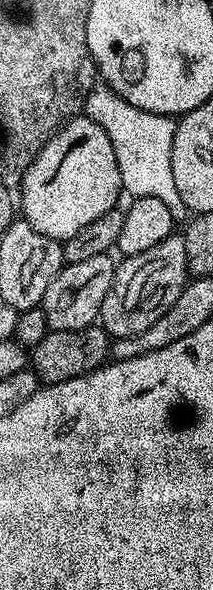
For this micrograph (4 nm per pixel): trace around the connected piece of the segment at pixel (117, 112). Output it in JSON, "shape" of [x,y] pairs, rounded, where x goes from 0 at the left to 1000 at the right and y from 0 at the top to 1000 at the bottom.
{"shape":[[[446,142],[399,159],[399,198],[432,202],[526,237],[526,258],[545,258],[545,278],[563,285],[573,320],[615,337],[728,336],[789,346],[822,378],[878,375],[883,358],[845,325],[826,325],[826,305],[808,305],[808,237],[817,236],[822,202],[789,193],[676,190],[601,169],[563,164],[526,147]]]}

